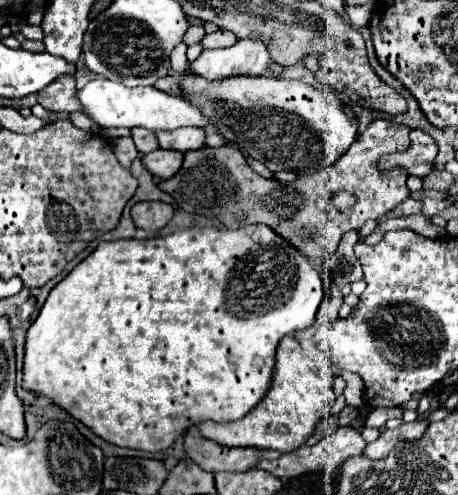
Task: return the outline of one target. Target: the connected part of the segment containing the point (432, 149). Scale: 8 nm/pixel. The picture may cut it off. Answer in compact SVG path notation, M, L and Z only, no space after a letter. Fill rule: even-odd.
M412 130L410 132L410 148L408 152L398 152L398 154L388 154L382 156L380 160L380 168L388 170L394 166L402 166L406 168L410 174L416 176L428 176L432 172L432 162L438 154L438 146L436 142L422 130Z

